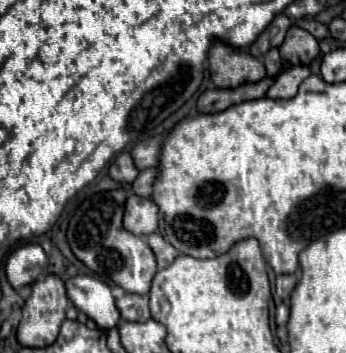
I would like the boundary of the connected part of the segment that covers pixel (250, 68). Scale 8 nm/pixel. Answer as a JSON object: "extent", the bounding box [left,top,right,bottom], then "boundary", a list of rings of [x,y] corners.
{"extent":[208,39,266,89],"boundary":[[[218,39],[212,41],[208,55],[208,69],[216,87],[234,89],[242,83],[256,83],[266,77],[264,63],[260,59]]]}

